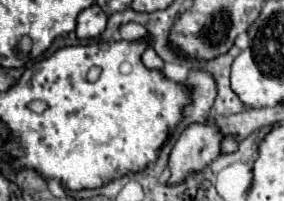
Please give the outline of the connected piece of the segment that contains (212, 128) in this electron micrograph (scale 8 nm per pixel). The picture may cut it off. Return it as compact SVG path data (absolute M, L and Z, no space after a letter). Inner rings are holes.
M190 123L170 153L170 183L184 181L186 175L208 167L216 157L220 157L222 139L224 135L220 135L216 123Z

